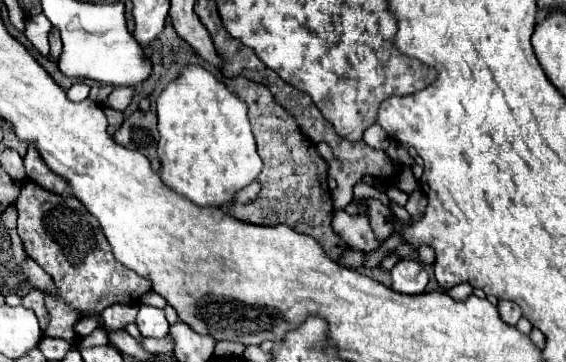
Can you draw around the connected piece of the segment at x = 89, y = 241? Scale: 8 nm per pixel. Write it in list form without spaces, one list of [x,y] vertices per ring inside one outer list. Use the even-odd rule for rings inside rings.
[[[26,184],[16,200],[18,236],[24,244],[26,256],[38,262],[54,280],[60,296],[46,296],[50,324],[46,336],[78,342],[74,324],[80,320],[80,310],[102,312],[112,304],[136,304],[152,290],[152,282],[126,270],[112,254],[112,248],[94,216],[74,196],[58,196],[36,184]]]

